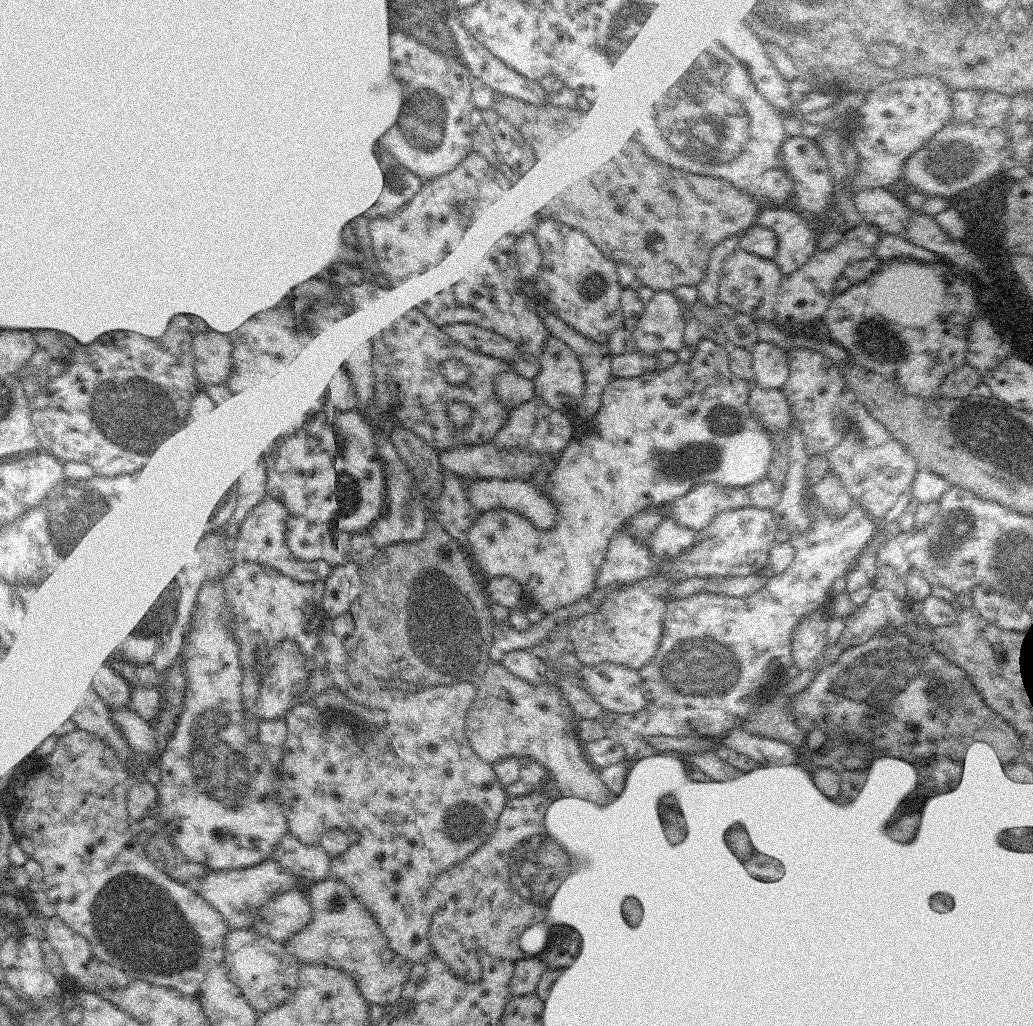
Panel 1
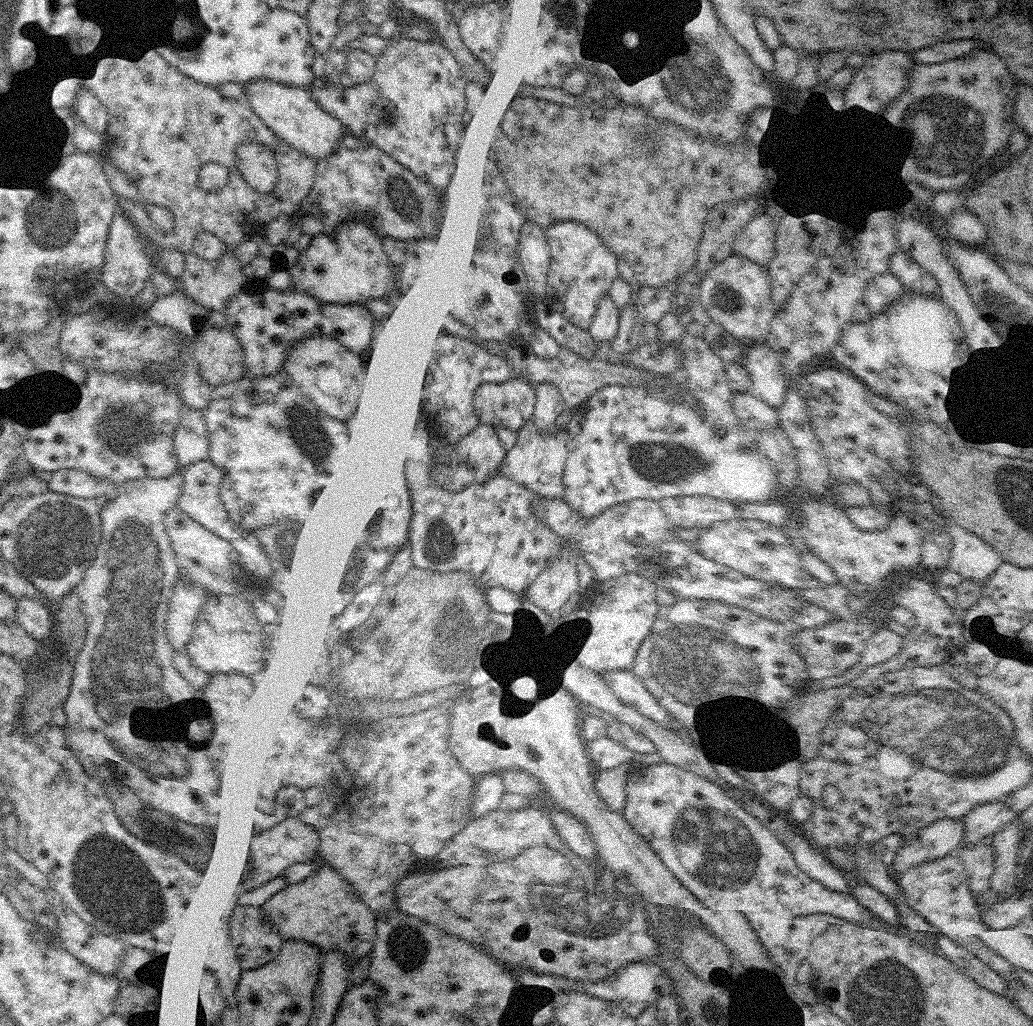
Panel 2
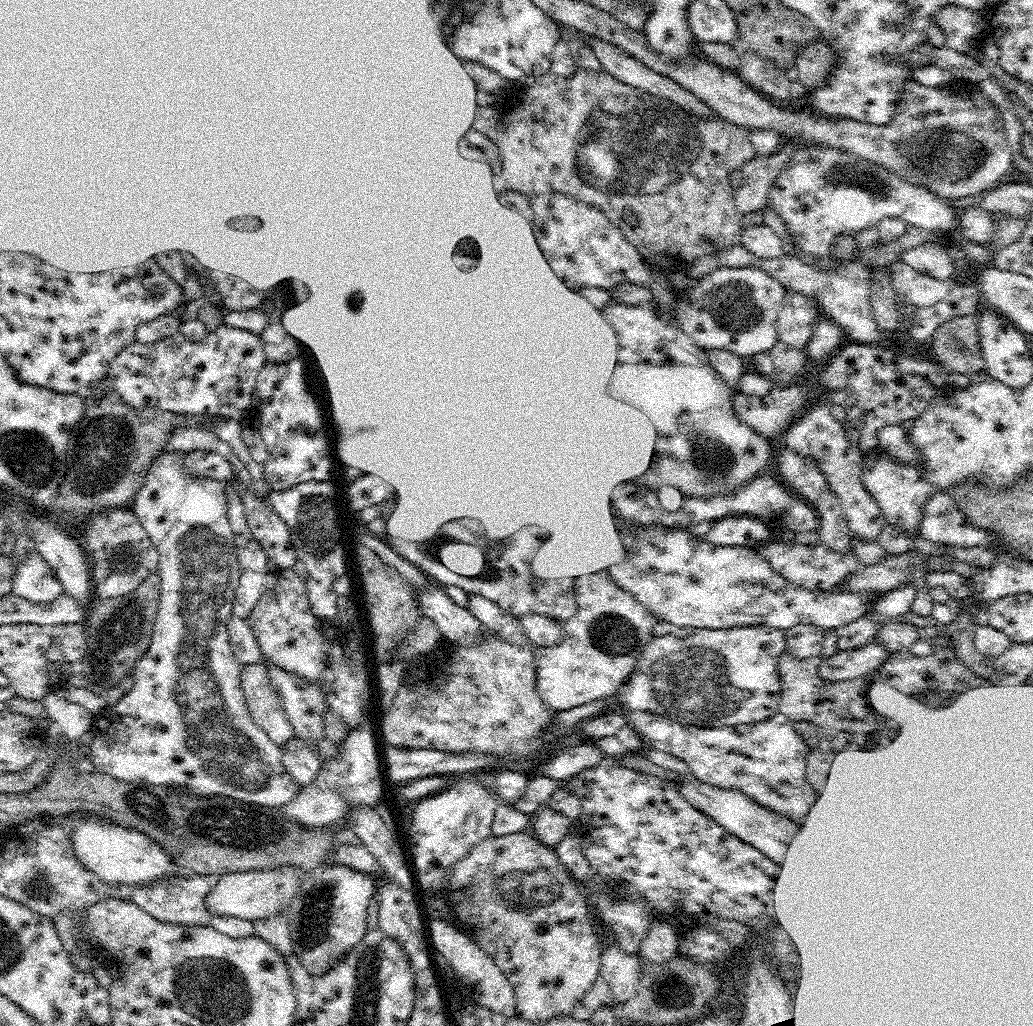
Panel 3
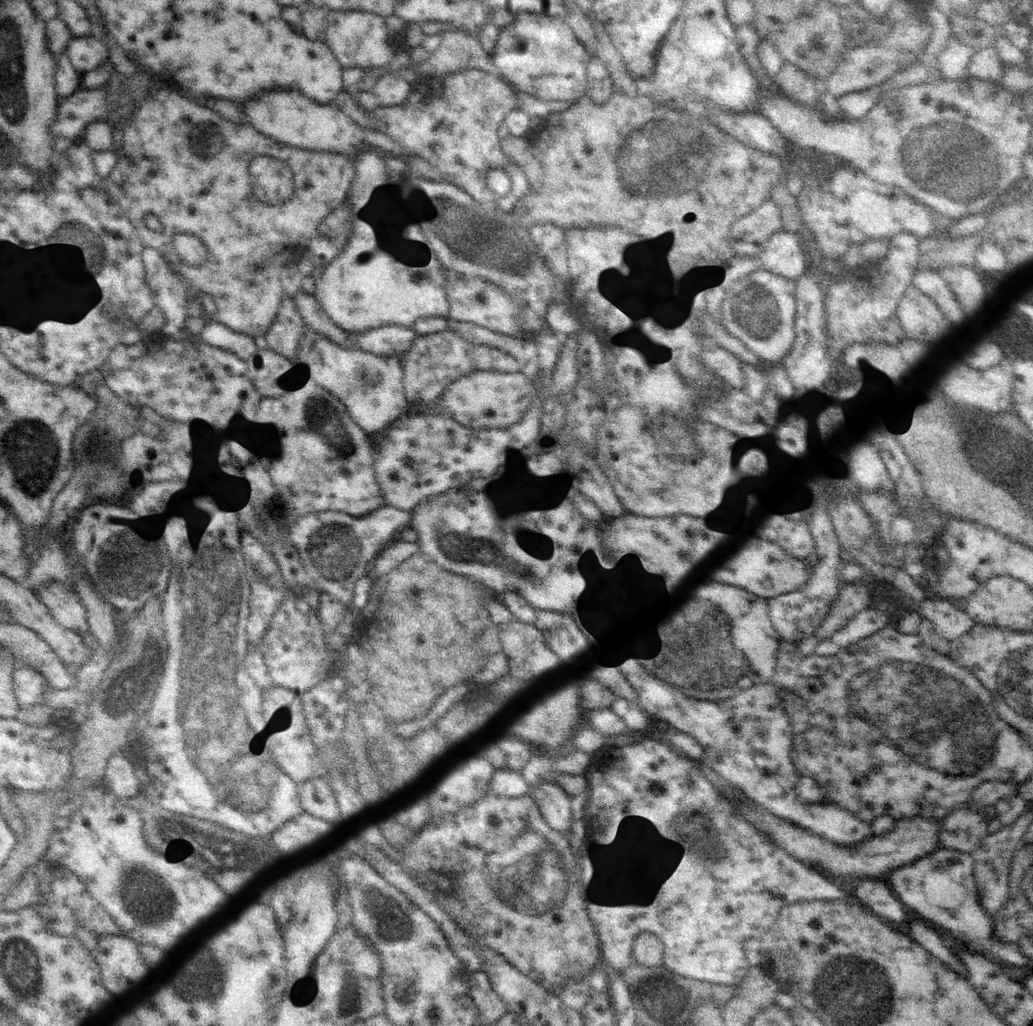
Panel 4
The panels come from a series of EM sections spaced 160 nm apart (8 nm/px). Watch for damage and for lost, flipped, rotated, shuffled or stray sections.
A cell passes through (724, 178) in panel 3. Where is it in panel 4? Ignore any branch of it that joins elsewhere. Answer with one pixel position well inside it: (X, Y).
(680, 182)

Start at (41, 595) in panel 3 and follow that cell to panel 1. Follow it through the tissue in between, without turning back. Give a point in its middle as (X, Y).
(115, 691)

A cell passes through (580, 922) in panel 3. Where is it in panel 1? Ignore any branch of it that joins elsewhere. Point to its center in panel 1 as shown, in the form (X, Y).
(524, 890)

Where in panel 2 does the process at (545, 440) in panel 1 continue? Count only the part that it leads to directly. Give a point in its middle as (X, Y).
(548, 406)

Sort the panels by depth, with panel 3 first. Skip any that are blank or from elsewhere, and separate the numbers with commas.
3, 4, 2, 1

